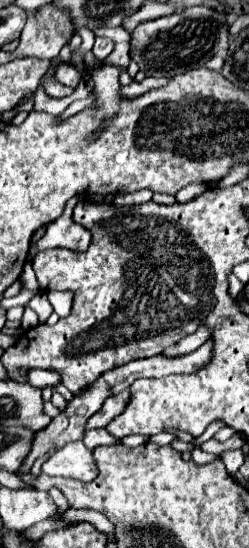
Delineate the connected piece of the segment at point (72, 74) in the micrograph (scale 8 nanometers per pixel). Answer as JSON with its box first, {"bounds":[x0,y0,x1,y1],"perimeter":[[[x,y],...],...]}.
{"bounds":[56,64,80,88],"perimeter":[[[60,64],[58,70],[56,70],[56,80],[62,82],[64,86],[76,88],[78,82],[80,82],[80,72],[74,66],[70,66],[70,64]]]}

